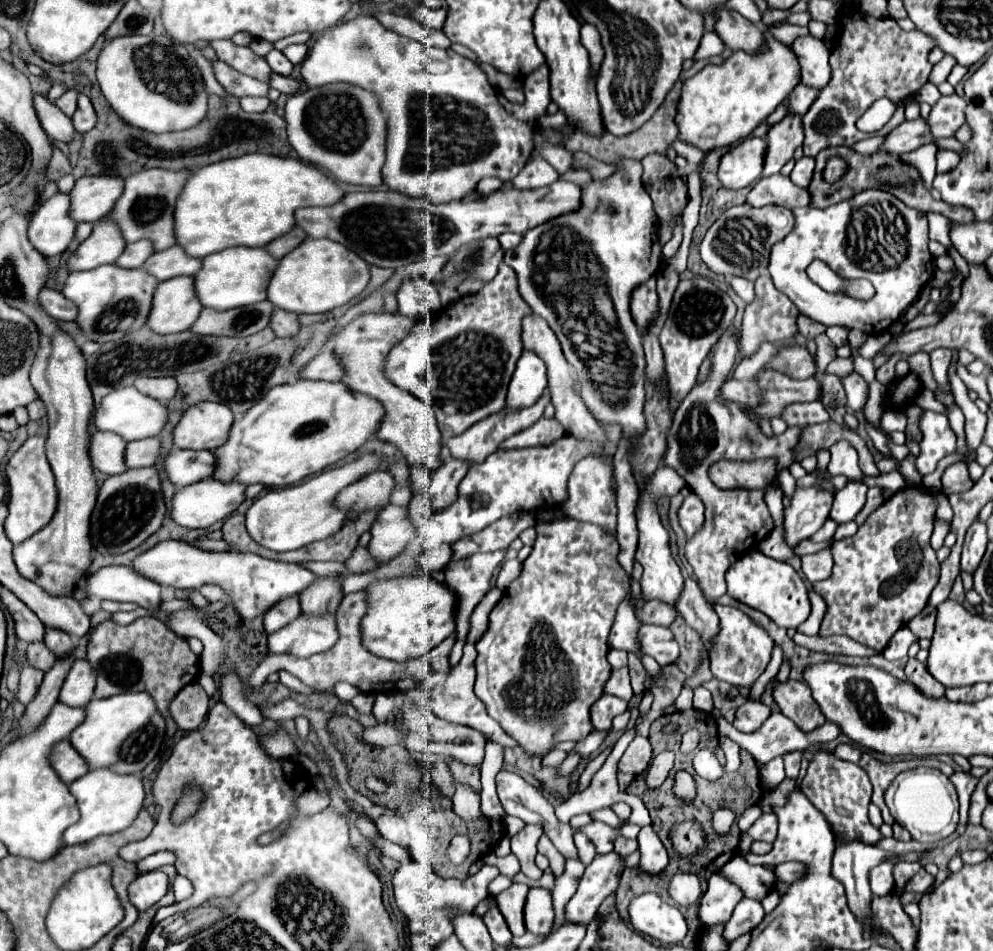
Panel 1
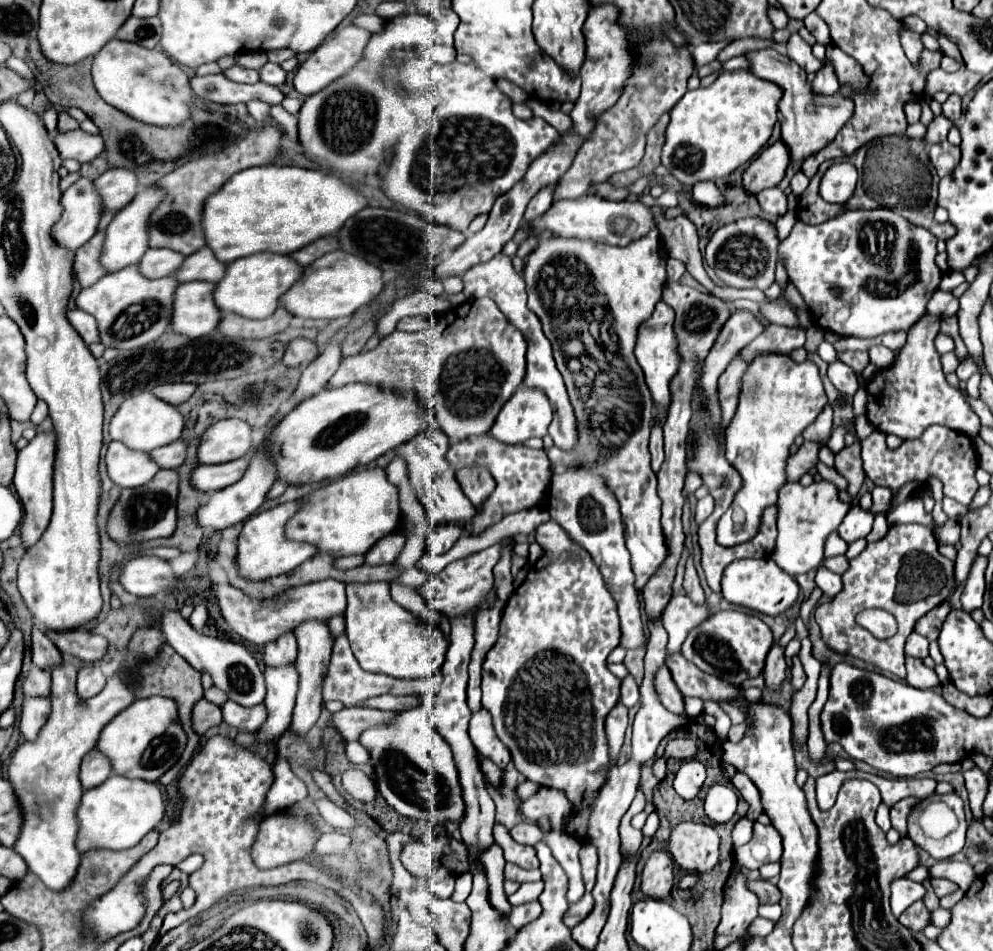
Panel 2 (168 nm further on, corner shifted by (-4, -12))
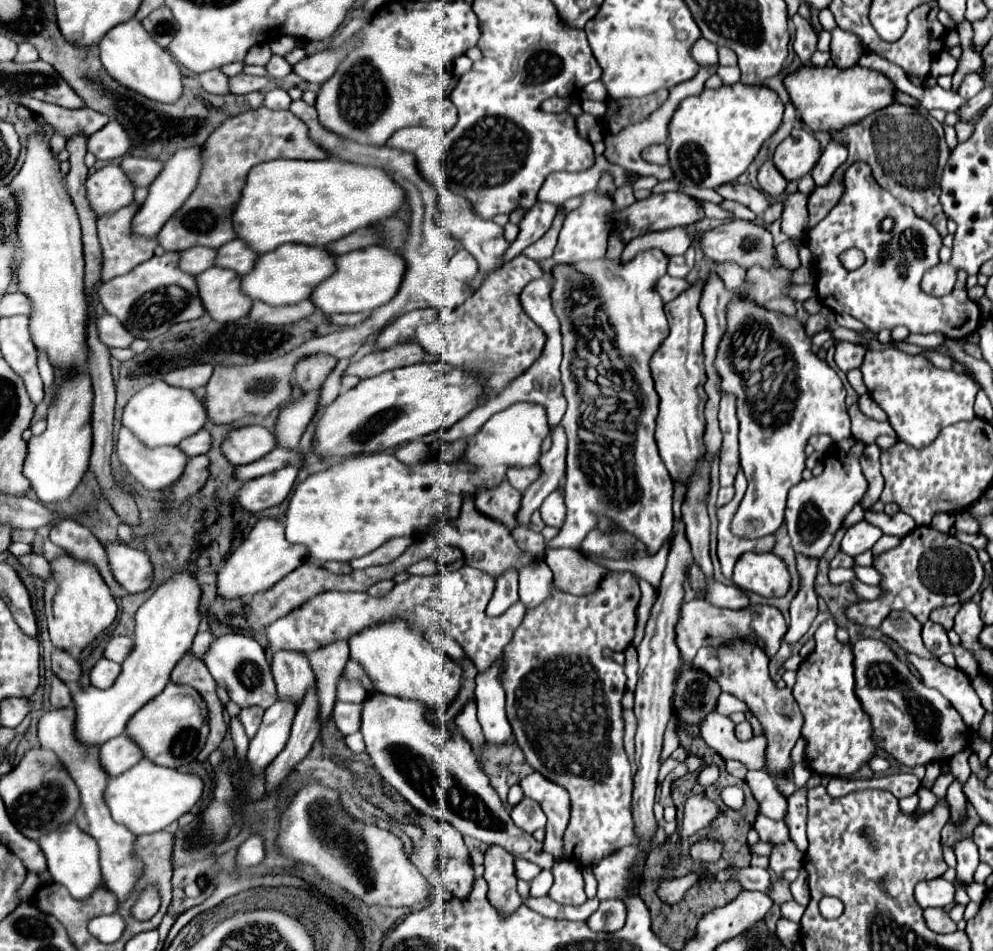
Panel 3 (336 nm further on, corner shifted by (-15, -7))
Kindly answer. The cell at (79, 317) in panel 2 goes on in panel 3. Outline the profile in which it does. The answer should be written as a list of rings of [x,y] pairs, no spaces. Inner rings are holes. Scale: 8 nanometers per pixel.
[[[100,315],[94,319],[94,325],[98,331],[98,339],[108,347],[128,347],[134,341],[134,337],[124,331],[122,323],[114,315]]]

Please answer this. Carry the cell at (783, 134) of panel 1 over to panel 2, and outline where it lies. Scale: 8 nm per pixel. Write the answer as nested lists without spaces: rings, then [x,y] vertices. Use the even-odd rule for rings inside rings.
[[[765,48],[759,52],[747,54],[753,66],[753,74],[777,84],[783,88],[779,112],[783,114],[781,122],[781,138],[791,150],[791,160],[803,160],[821,148],[825,148],[835,134],[845,126],[845,122],[853,116],[853,100],[847,96],[841,96],[839,92],[833,96],[817,96],[813,88],[807,84],[807,74],[801,66],[793,64],[787,56],[779,54],[775,48]]]

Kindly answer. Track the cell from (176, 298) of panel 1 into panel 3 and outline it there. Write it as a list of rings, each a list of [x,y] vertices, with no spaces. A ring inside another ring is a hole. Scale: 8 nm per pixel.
[[[210,267],[196,277],[198,295],[206,315],[216,323],[232,323],[248,315],[252,301],[240,295],[240,275],[228,269]]]

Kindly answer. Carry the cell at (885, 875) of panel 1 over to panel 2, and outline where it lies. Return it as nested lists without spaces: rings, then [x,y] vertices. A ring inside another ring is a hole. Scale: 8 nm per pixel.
[[[909,878],[893,880],[893,884],[891,884],[891,910],[893,910],[893,914],[901,916],[901,912],[907,910],[913,902],[923,900],[925,892],[927,890],[923,884],[917,884]]]

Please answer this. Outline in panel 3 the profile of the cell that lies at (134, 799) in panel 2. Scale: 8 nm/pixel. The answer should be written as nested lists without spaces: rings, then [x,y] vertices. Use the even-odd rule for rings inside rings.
[[[142,759],[132,769],[108,781],[104,791],[104,803],[116,823],[124,825],[134,835],[146,835],[166,829],[170,823],[178,821],[184,813],[188,813],[200,799],[202,787],[204,783],[196,775],[186,775],[176,769],[160,767],[148,759]]]

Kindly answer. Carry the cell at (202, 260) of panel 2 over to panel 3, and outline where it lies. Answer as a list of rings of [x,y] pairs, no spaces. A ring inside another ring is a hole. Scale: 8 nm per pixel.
[[[234,239],[230,243],[224,243],[216,251],[214,265],[222,267],[222,269],[232,269],[242,277],[254,267],[256,257],[258,255],[254,251],[248,251],[248,247],[244,247],[244,243],[240,243],[240,239]]]

